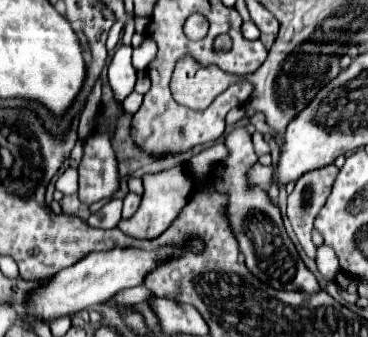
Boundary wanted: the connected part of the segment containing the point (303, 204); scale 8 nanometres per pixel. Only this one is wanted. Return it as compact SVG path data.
M334 164L306 172L296 182L292 194L288 194L288 220L306 252L308 258L316 260L316 246L312 244L310 232L316 214L326 204L326 198L336 180L338 168Z

